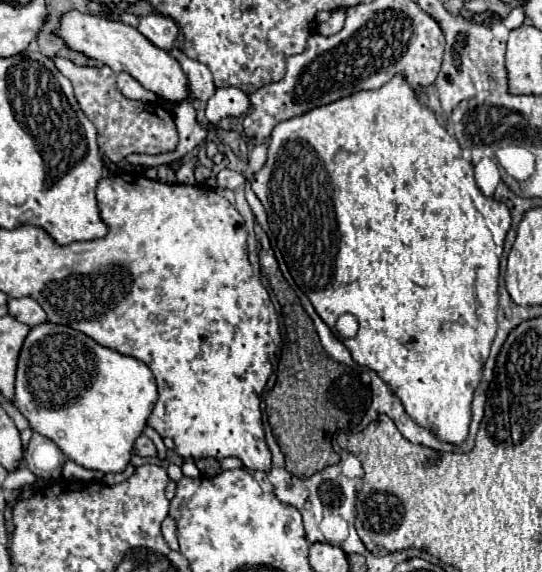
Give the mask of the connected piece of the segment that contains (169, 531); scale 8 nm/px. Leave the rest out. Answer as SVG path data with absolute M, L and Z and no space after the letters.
M165 518L163 526L161 526L161 532L163 532L163 538L165 542L169 544L171 550L179 550L179 544L177 544L177 528L175 528L175 520L173 518Z

